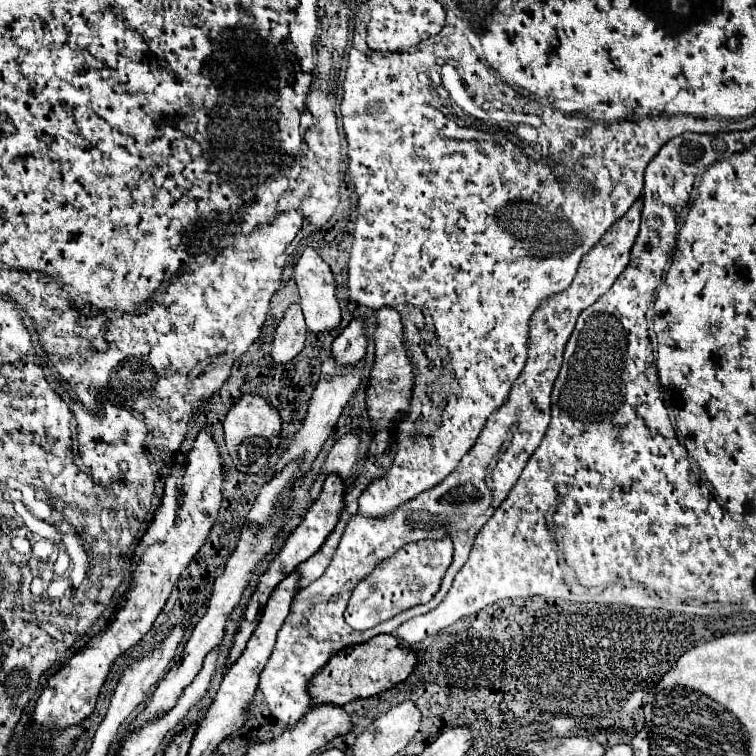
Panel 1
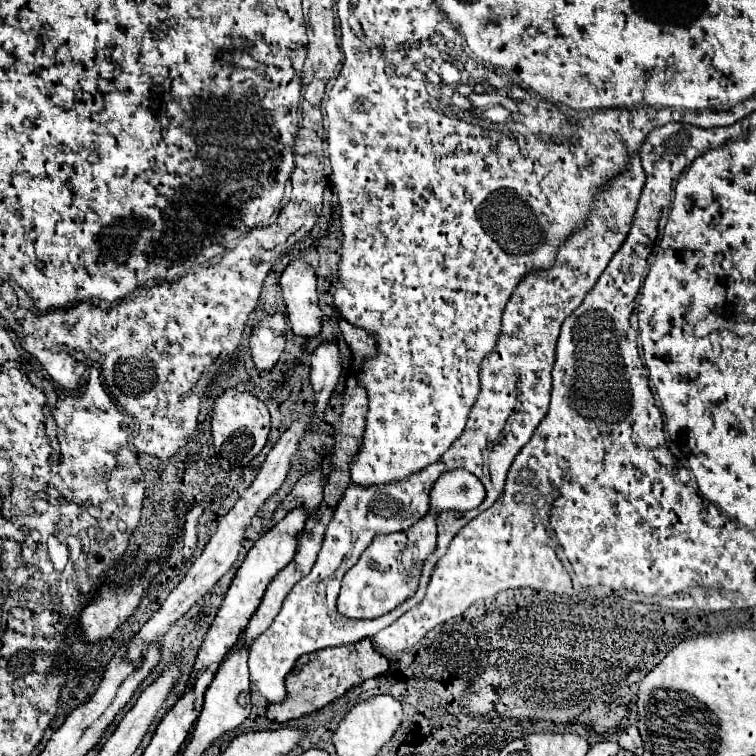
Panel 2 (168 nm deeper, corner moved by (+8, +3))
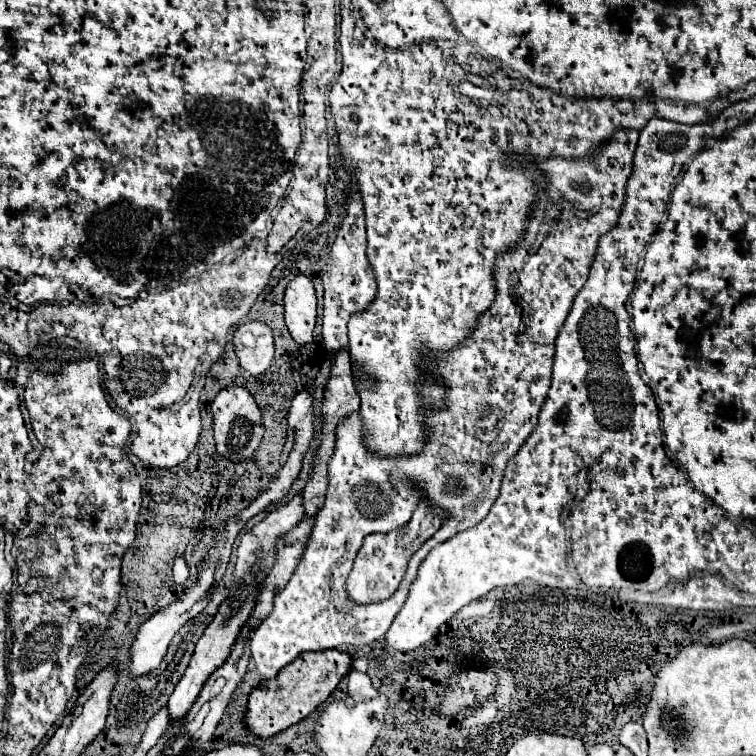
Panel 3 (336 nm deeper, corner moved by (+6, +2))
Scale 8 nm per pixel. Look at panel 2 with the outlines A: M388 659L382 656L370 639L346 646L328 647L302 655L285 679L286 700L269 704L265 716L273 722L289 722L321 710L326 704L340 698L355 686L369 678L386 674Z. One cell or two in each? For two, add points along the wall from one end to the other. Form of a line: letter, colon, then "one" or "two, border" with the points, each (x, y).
A: one

